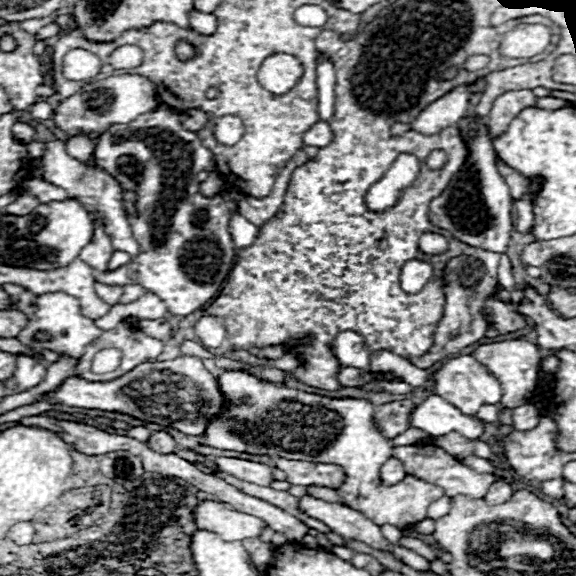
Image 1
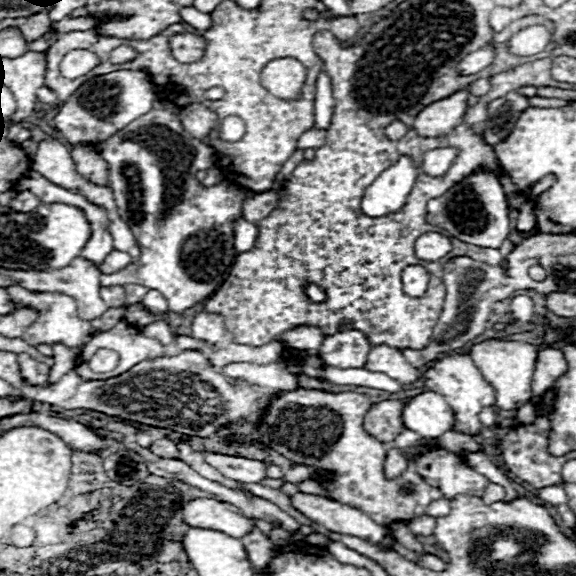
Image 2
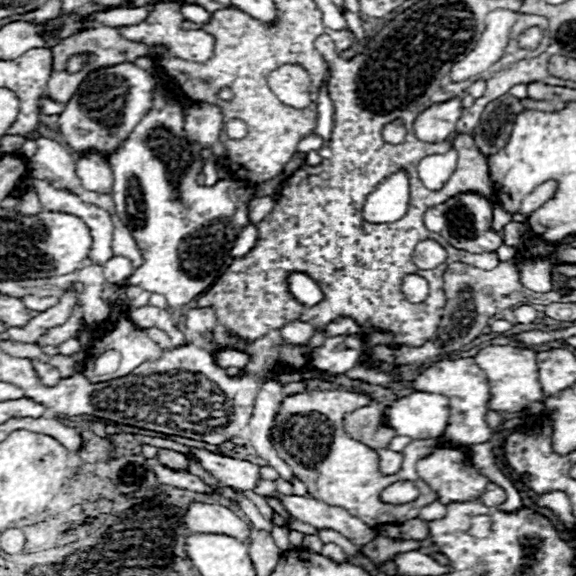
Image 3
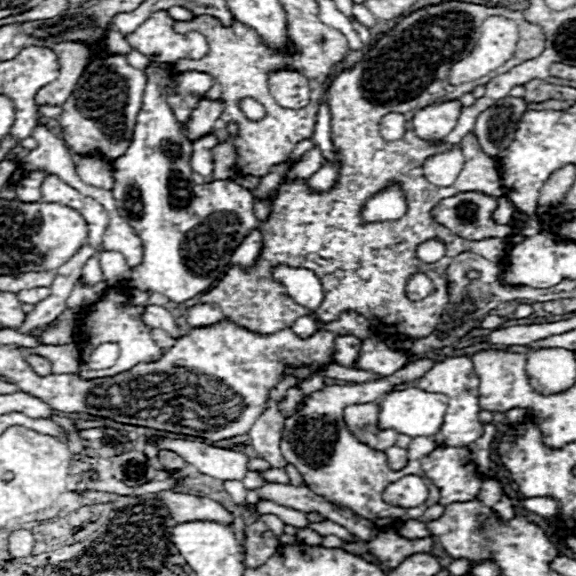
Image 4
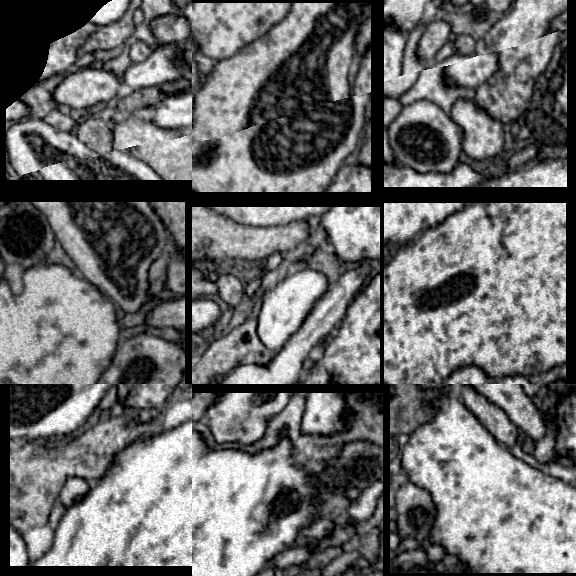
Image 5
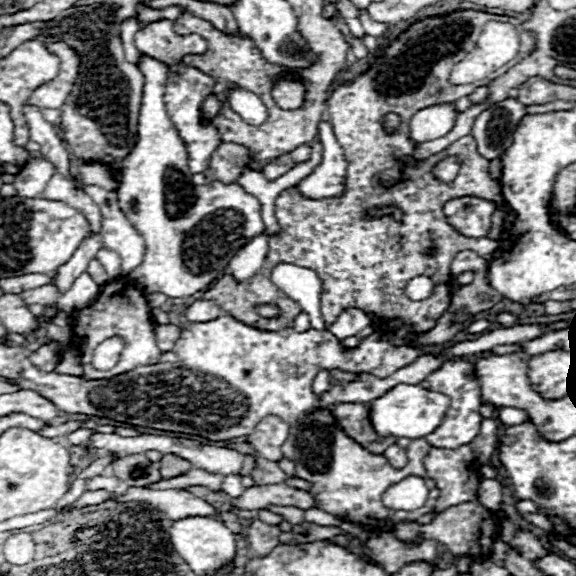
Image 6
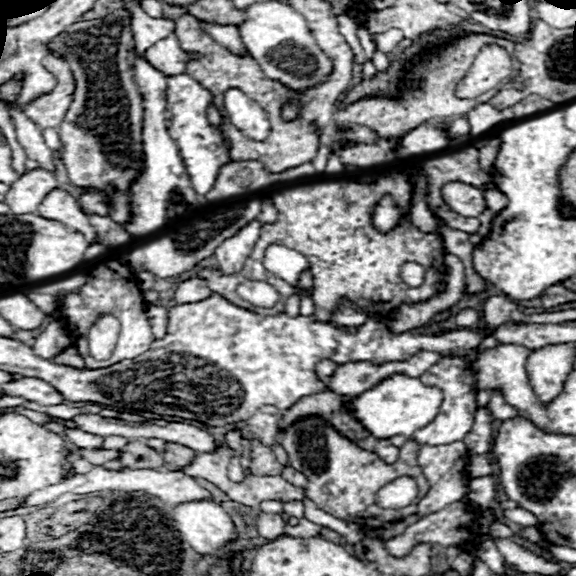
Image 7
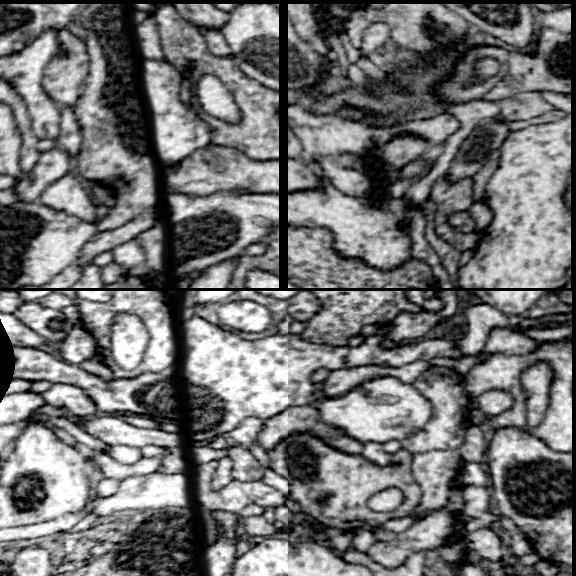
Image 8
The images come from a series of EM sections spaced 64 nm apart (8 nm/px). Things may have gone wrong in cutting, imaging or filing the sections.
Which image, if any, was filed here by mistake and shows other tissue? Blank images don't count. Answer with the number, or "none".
5

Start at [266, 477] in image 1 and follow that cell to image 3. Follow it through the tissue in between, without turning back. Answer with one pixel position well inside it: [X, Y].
[235, 473]

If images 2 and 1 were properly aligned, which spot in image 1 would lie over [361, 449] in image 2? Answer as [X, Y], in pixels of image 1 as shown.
[361, 449]

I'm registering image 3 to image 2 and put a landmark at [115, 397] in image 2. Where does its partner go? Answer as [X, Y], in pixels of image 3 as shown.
[119, 400]

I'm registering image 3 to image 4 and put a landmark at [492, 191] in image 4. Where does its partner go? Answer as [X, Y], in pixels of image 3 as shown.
[483, 201]

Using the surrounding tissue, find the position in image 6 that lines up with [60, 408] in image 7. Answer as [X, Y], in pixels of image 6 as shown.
[63, 420]

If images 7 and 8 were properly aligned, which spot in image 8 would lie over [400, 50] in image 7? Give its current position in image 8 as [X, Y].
[381, 45]

